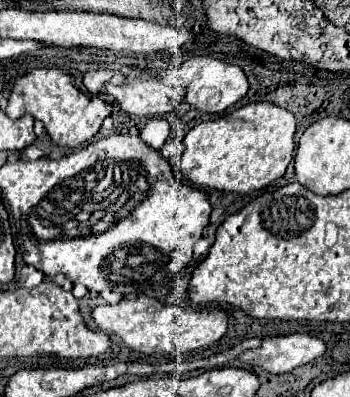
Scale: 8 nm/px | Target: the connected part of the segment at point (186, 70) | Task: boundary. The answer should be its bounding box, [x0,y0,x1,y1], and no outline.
[177,55,249,113]

